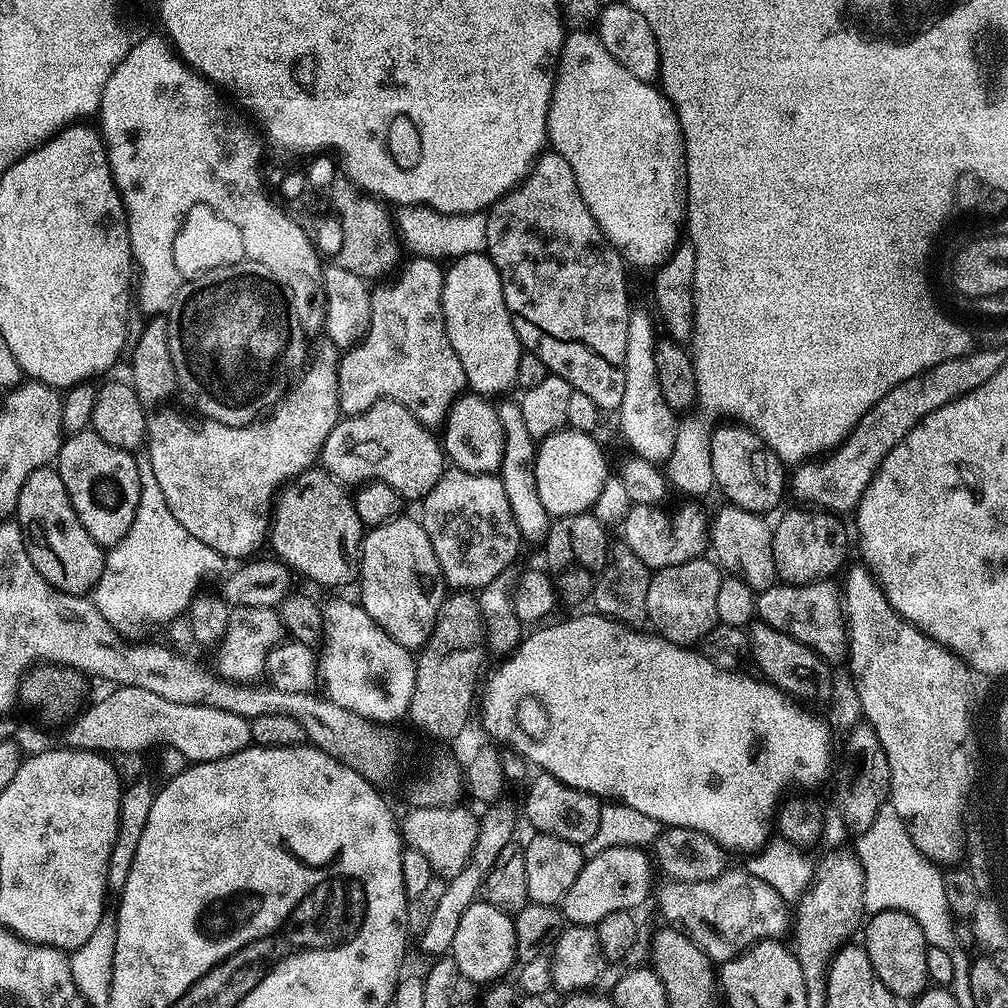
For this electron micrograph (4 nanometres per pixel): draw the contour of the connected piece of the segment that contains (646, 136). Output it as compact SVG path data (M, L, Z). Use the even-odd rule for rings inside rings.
M569 31L564 38L564 44L560 47L560 55L554 60L554 79L550 84L548 97L548 116L546 119L546 140L551 151L556 152L570 164L573 171L576 189L586 210L590 212L601 235L611 247L615 248L625 265L636 268L649 268L655 270L661 264L667 262L670 254L676 249L676 245L682 240L682 225L686 220L686 205L688 202L688 179L686 178L686 154L684 153L684 135L678 122L678 114L672 109L672 103L663 91L655 83L634 78L626 66L619 64L608 53L606 46L602 46L600 37L595 31L572 32Z

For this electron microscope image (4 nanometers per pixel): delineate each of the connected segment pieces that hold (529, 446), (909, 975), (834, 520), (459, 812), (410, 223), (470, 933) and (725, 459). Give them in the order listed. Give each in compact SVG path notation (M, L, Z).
M515 399L508 400L499 405L500 421L502 422L502 434L504 435L504 449L502 450L502 462L498 473L502 482L502 490L506 490L506 499L510 502L510 514L514 516L514 522L520 531L521 541L528 540L536 546L543 545L548 527L553 522L546 506L542 506L542 497L538 494L538 482L536 481L536 449L537 441L527 433L522 419L522 410Z
M886 910L869 915L863 925L863 932L862 947L870 958L870 966L874 966L874 974L878 974L886 990L893 992L901 1001L915 1001L930 984L926 970L926 954L930 945L924 939L918 922L914 922L914 918L905 912Z
M796 506L789 512L779 513L780 521L772 528L772 553L774 554L774 566L777 577L785 584L812 584L816 580L827 580L835 577L835 572L840 567L845 567L844 559L848 556L848 540L850 544L850 532L844 529L844 524L839 515L827 510L813 510L808 506Z
M426 806L425 808L409 807L408 813L402 816L398 827L400 835L407 847L418 850L418 854L426 857L433 873L440 878L450 878L466 866L470 850L477 838L479 828L477 817L472 817L468 808L461 806Z
M405 204L394 212L394 228L403 247L412 251L413 257L421 260L451 262L459 256L484 252L486 249L486 222L484 212L467 212L451 216L422 204Z
M482 898L477 899L462 914L462 918L458 918L458 931L454 934L450 955L465 981L473 980L476 984L488 986L507 977L504 975L511 970L512 964L517 963L513 917L498 910L498 906L490 906Z
M743 426L715 429L712 432L710 466L713 485L725 496L733 508L768 514L771 508L781 507L780 499L786 496L785 465L753 432Z

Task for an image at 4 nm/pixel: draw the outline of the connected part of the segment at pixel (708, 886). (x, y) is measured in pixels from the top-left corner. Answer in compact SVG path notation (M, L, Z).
M725 870L704 882L668 880L657 892L655 889L654 900L655 896L665 921L679 925L713 962L732 960L760 940L782 937L790 928L786 900L748 870Z

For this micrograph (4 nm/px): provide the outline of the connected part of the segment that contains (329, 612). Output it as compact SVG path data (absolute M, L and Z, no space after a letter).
M332 600L326 604L324 608L324 639L322 641L322 649L318 656L318 674L322 679L322 688L326 691L327 699L333 700L338 706L342 706L346 710L350 710L354 714L358 714L362 718L375 722L380 726L388 726L393 722L391 720L404 720L408 714L410 706L410 698L414 698L414 682L416 681L416 656L409 649L402 647L398 642L394 642L394 638L390 638L390 634L386 634L386 630L382 630L382 626L378 626L378 622L374 622L374 618L370 618L370 614L366 614L366 610L359 603L351 604L348 600Z

